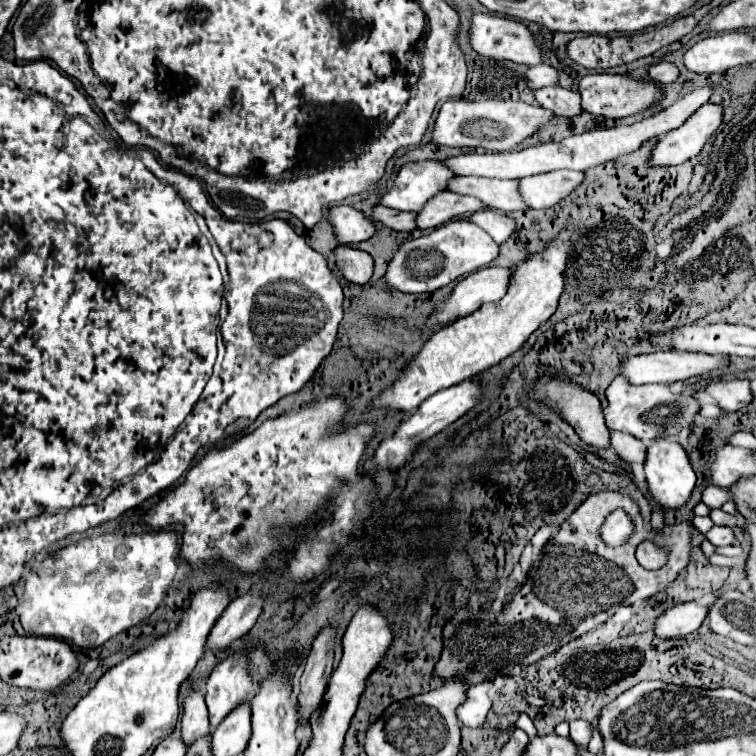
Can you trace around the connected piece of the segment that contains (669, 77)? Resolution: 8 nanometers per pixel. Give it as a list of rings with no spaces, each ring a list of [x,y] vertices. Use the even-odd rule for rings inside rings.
[[[658,62],[646,70],[646,78],[652,82],[662,82],[662,84],[674,82],[678,78],[678,68],[670,62]]]

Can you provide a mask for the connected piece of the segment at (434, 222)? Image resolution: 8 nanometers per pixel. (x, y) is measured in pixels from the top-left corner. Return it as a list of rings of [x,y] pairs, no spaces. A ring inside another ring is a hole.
[[[440,192],[432,196],[432,200],[428,200],[428,204],[424,204],[424,208],[416,214],[416,226],[418,230],[436,228],[454,218],[464,218],[484,208],[486,206],[478,198],[452,194],[452,192]]]

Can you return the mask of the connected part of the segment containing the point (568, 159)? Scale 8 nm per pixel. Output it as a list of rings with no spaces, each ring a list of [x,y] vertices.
[[[702,86],[702,88],[694,88],[688,94],[684,94],[678,102],[674,102],[672,106],[640,120],[634,122],[630,126],[614,126],[614,128],[604,128],[604,130],[590,130],[584,134],[576,134],[570,138],[564,138],[562,142],[548,142],[548,144],[540,144],[534,148],[524,148],[524,150],[516,150],[516,152],[484,152],[484,154],[460,154],[454,158],[446,158],[442,160],[442,164],[448,164],[448,168],[452,168],[452,172],[456,172],[456,176],[484,176],[484,178],[500,178],[500,180],[518,180],[524,176],[532,176],[532,174],[542,174],[542,172],[552,172],[558,168],[568,168],[568,170],[586,170],[604,162],[610,162],[622,154],[634,152],[642,146],[642,142],[652,140],[662,136],[664,132],[678,128],[684,124],[684,120],[688,116],[692,116],[702,104],[706,104],[710,100],[714,92],[714,86]]]

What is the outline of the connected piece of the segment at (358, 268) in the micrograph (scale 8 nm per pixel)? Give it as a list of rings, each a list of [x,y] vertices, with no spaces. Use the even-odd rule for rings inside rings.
[[[338,246],[334,250],[334,258],[336,258],[336,270],[342,274],[342,278],[346,278],[348,282],[354,284],[366,284],[372,276],[372,256],[350,248],[350,246]]]

